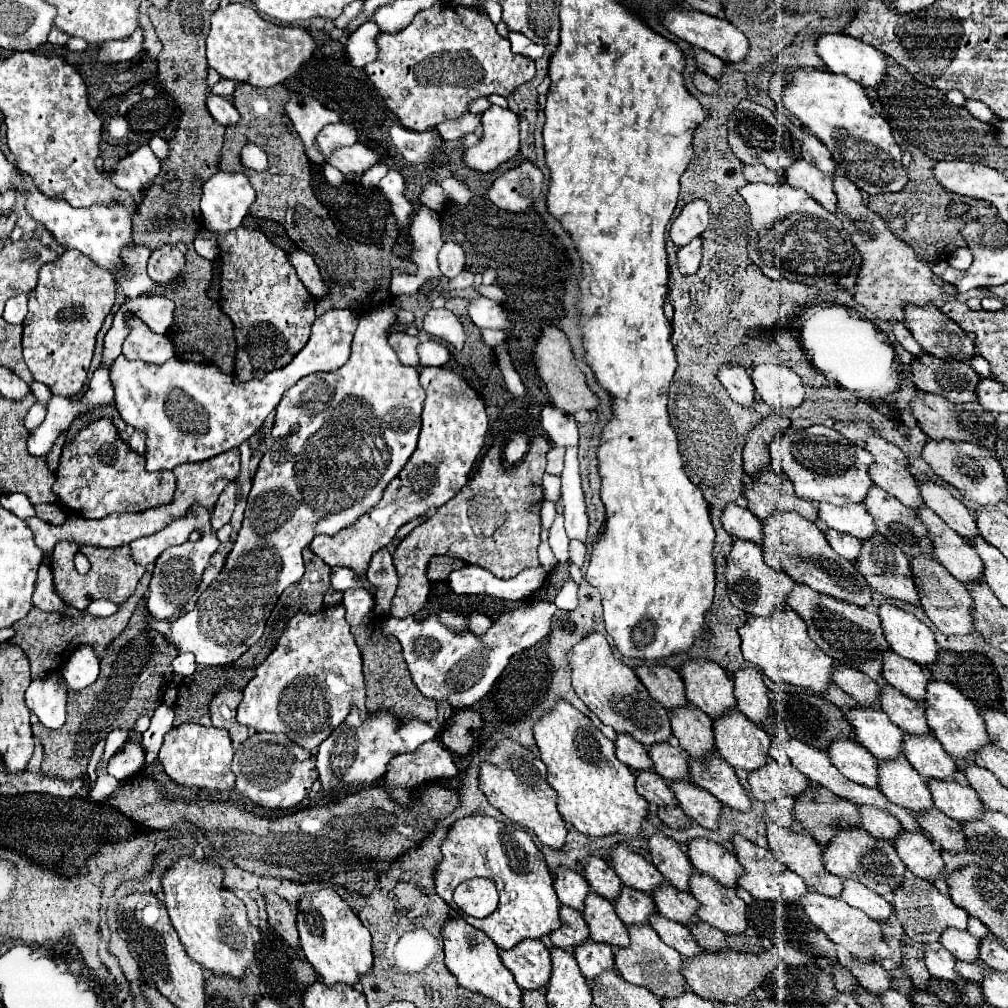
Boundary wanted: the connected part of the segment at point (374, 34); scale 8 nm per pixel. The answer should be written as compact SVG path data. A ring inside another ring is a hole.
M366 21L362 27L358 27L358 31L354 31L346 43L348 61L352 65L368 65L370 61L374 61L378 53L378 35L380 29L374 21Z

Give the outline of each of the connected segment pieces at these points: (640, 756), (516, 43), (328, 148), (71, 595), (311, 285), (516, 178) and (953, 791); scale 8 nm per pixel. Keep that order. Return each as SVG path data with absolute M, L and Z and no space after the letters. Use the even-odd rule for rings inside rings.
M618 733L616 735L616 757L626 763L632 771L638 771L638 769L650 769L652 767L652 761L648 757L648 751L644 745L636 743L632 735L628 733Z
M510 31L508 33L508 39L512 43L512 51L514 53L520 53L520 55L526 55L530 59L540 59L542 53L544 53L544 45L538 45L534 41L530 41L526 35L522 33L516 33L516 31Z
M334 123L334 125L326 125L324 127L324 131L316 139L316 145L322 149L322 153L326 157L330 157L330 153L336 147L354 145L356 141L358 141L358 133L356 133L354 127L344 125L344 123Z
M58 541L54 545L54 553L52 553L52 573L54 573L56 589L68 605L72 605L80 611L84 611L96 599L108 599L116 605L124 603L134 593L136 583L144 575L144 571L146 569L142 565L136 565L132 561L128 545L116 547L116 549L104 549L104 547L92 547L92 545L90 547L88 545L74 545L72 541ZM76 553L84 553L92 565L86 575L80 575L74 567Z
M294 249L288 253L288 261L292 263L292 267L296 269L300 281L304 283L304 287L314 295L314 297L324 297L328 287L324 285L322 277L320 277L320 271L318 271L318 265L314 263L312 255L308 255L306 251L300 251L300 249Z
M522 163L516 169L500 175L488 189L488 199L504 211L526 211L532 201L542 193L542 171L532 163Z
M932 777L932 779L926 779L926 785L932 793L932 801L936 809L940 809L950 819L972 821L976 819L976 813L984 809L976 791L970 785L964 785L956 779L934 781Z

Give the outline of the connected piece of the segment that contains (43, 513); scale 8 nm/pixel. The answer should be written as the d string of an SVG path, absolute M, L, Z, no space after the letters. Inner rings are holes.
M40 503L40 505L34 505L36 509L36 515L46 521L46 523L52 523L52 525L62 525L66 521L66 515L64 511L58 507L58 505L50 505L50 503Z

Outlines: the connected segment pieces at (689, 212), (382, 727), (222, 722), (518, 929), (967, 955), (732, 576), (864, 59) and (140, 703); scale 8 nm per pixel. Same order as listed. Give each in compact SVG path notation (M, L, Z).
M704 199L690 201L672 223L670 239L674 241L674 245L682 247L694 237L700 237L706 225L708 225L708 203Z
M352 709L344 719L340 729L334 729L330 737L318 747L316 753L316 769L320 773L320 783L324 791L332 791L336 787L352 787L372 783L386 773L386 765L398 751L414 751L422 743L436 737L436 729L432 729L424 721L400 721L390 711L368 713L366 719L360 719L358 709Z
M220 687L210 701L210 721L214 727L222 727L230 733L230 739L238 745L248 739L248 729L236 721L236 707L242 701L242 691L236 687Z
M468 815L450 827L448 835L442 839L440 851L442 861L434 869L434 885L436 893L450 907L454 907L452 893L460 883L474 877L486 877L496 883L500 893L498 909L484 919L468 915L464 915L464 919L472 927L484 931L500 949L512 949L522 939L540 939L560 927L560 903L552 887L550 871L544 855L526 831L514 825L504 825L486 815Z
M944 929L944 933L940 935L940 943L956 957L962 961L976 961L978 953L980 953L980 939L970 935L968 931L960 931L960 929Z
M734 539L732 549L726 557L726 567L724 567L724 575L726 575L726 589L728 589L728 597L730 601L742 609L748 615L758 615L758 617L768 617L788 595L788 591L792 591L796 587L796 583L782 571L774 571L772 567L768 567L762 559L762 549L760 545L752 543L752 541L738 541Z
M844 33L820 35L816 53L828 71L842 73L862 87L880 87L886 73L886 55Z
M142 607L136 609L124 633L108 645L100 661L98 679L68 697L68 719L60 729L52 731L40 723L32 725L32 733L44 745L44 775L62 775L68 781L84 775L94 745L100 737L108 737L112 729L126 729L130 731L130 739L140 743L142 735L134 733L132 727L142 713L154 715L154 709L162 703L172 681L172 659L178 655L176 647L168 645L166 637L148 625L150 617L146 617L146 613Z

